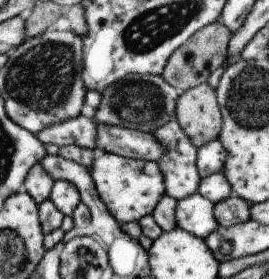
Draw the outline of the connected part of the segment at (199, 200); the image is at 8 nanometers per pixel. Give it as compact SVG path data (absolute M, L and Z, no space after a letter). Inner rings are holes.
M192 193L183 199L176 200L174 207L174 221L176 226L199 239L210 235L219 227L212 215L212 204L208 199Z

